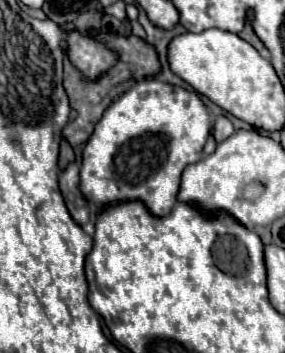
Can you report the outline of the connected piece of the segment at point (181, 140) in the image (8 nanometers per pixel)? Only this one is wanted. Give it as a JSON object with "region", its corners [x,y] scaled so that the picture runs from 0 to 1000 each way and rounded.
{"region":[[[554,224],[484,229],[337,348],[295,416],[281,535],[344,592],[407,569],[491,564],[526,603],[575,615],[618,575],[646,473],[709,450],[737,371],[744,326],[688,258]]]}

